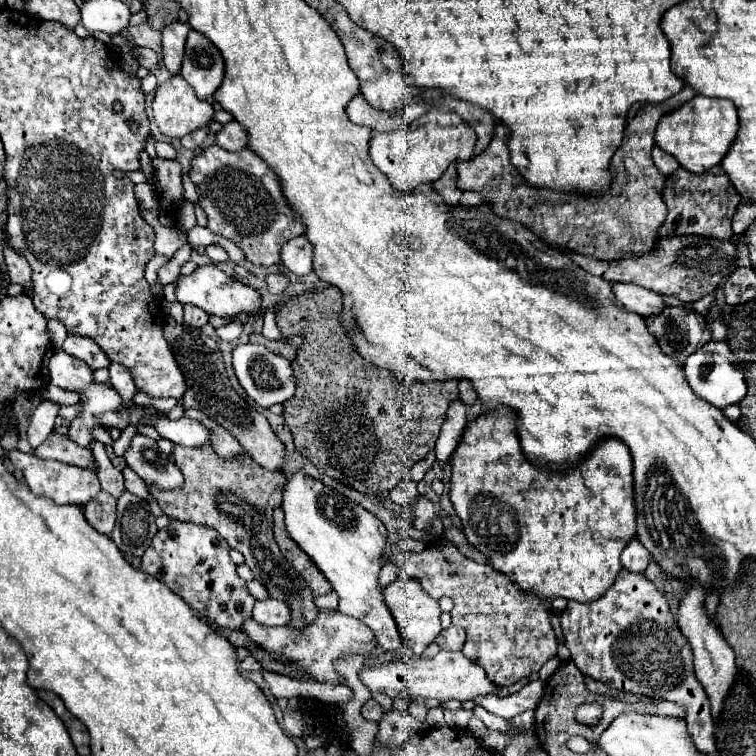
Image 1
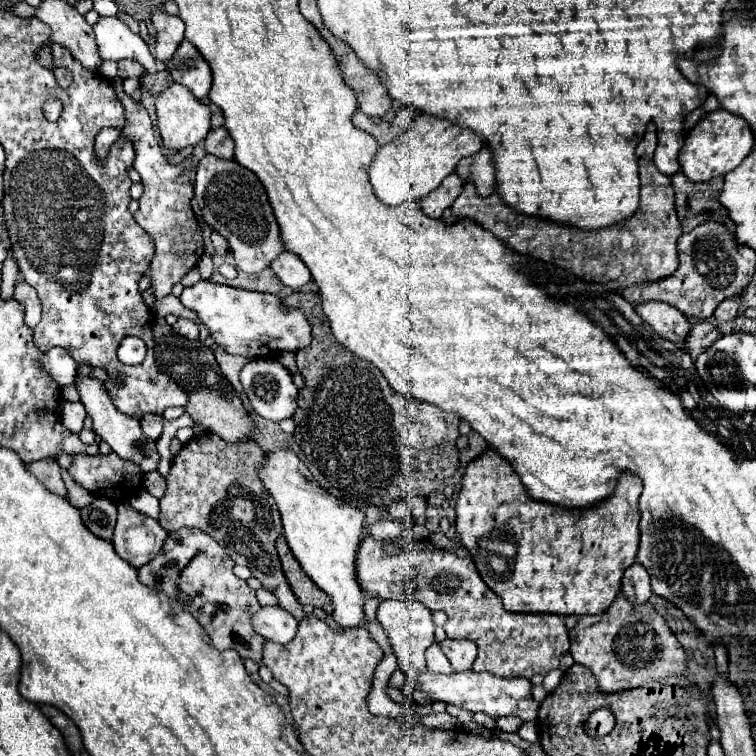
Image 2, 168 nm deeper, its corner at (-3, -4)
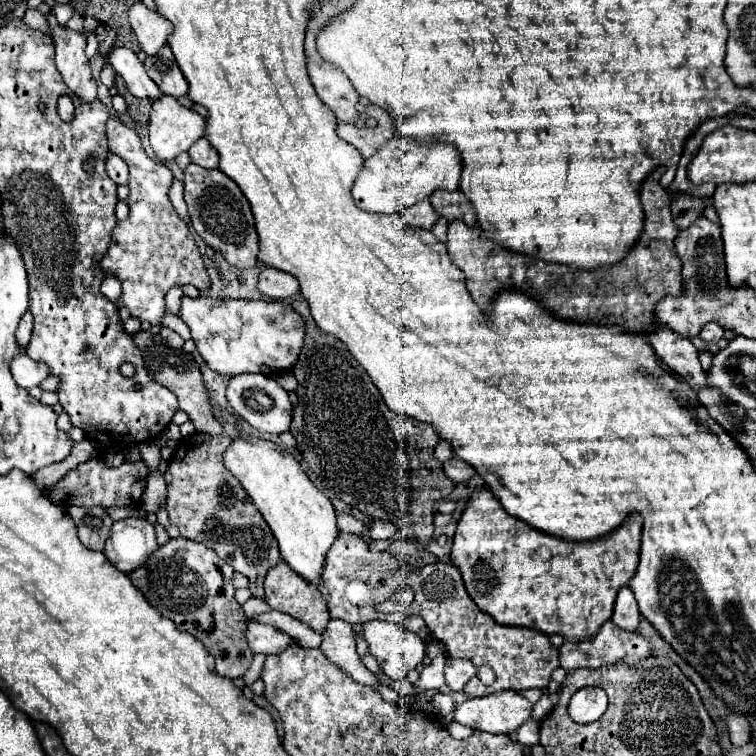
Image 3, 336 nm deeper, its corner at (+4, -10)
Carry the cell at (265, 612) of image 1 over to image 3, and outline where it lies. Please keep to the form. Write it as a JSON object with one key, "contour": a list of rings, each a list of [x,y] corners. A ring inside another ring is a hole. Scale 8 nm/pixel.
{"contour":[[[249,622],[247,642],[255,654],[281,654],[291,644],[291,636],[273,626]]]}

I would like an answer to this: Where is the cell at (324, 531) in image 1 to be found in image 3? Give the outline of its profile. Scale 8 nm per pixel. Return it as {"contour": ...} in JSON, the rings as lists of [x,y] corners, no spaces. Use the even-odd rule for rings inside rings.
{"contour":[[[241,434],[239,438],[233,438],[225,450],[223,464],[241,482],[247,496],[263,514],[279,544],[283,560],[305,580],[319,586],[325,554],[339,534],[331,500],[317,490],[301,464],[281,444],[271,440]]]}

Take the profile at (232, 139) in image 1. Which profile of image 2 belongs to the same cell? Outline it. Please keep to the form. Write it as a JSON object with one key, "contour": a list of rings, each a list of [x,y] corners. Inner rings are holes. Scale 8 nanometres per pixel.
{"contour":[[[218,128],[218,130],[212,130],[206,140],[206,150],[208,154],[214,154],[218,158],[232,158],[234,156],[234,142],[230,140],[230,134],[226,128]]]}

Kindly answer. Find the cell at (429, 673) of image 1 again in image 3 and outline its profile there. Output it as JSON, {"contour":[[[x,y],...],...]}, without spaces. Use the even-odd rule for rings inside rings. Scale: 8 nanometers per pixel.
{"contour":[[[515,690],[469,698],[455,706],[455,720],[489,734],[513,734],[533,716],[533,704]]]}

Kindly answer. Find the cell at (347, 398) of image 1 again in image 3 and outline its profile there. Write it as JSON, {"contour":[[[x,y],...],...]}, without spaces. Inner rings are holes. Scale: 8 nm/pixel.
{"contour":[[[295,300],[291,308],[297,314],[301,314],[307,324],[301,356],[291,370],[299,382],[299,388],[297,388],[299,404],[293,412],[291,434],[295,436],[305,462],[319,476],[323,486],[335,492],[347,506],[361,510],[371,520],[391,520],[397,526],[397,532],[403,536],[403,540],[409,540],[409,542],[417,540],[425,548],[429,548],[435,532],[433,506],[435,502],[447,498],[455,488],[453,482],[445,476],[439,460],[433,454],[433,448],[439,442],[439,436],[433,432],[429,424],[419,424],[387,408],[379,390],[375,388],[367,372],[361,368],[361,364],[347,350],[347,346],[333,334],[325,334],[323,330],[319,330],[319,326],[311,318],[311,312],[305,300]]]}

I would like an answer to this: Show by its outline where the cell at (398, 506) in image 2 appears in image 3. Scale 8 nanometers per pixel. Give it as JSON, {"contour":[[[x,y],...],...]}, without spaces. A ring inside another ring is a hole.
{"contour":[[[373,522],[371,524],[371,538],[373,540],[387,540],[395,534],[395,524],[393,522]]]}

